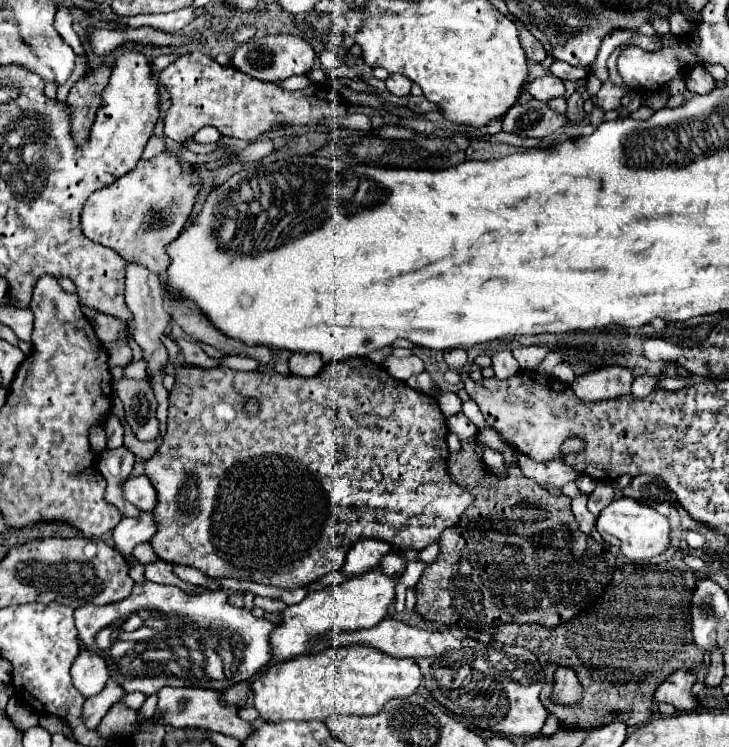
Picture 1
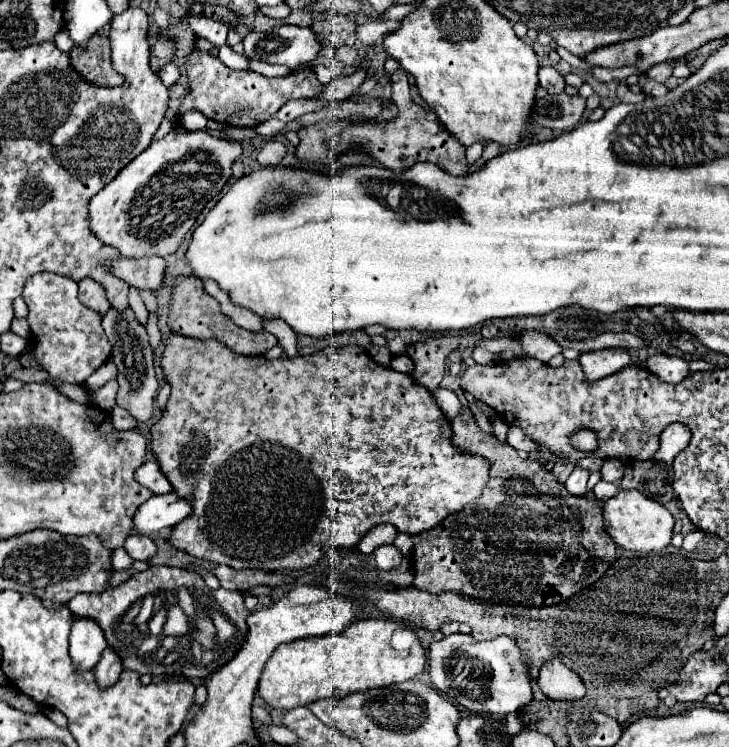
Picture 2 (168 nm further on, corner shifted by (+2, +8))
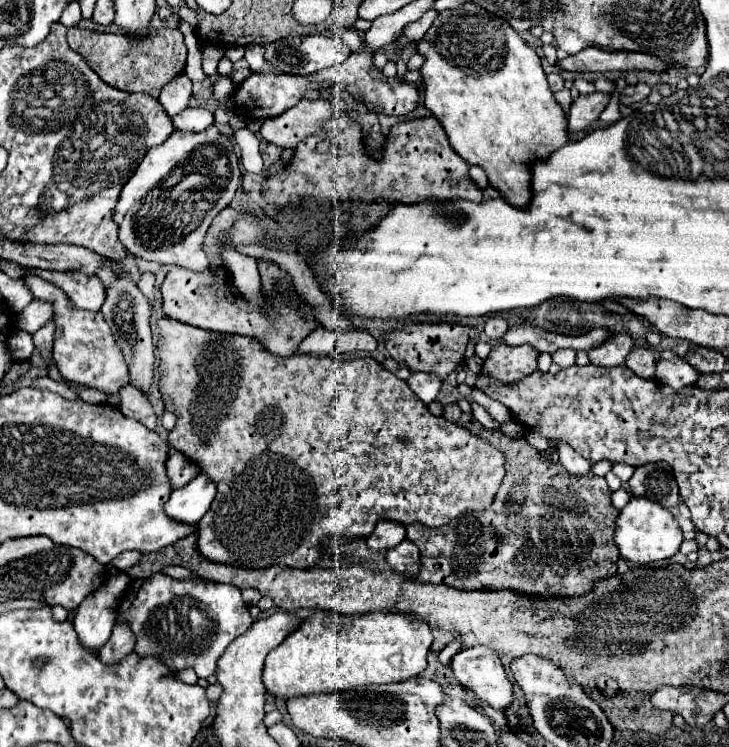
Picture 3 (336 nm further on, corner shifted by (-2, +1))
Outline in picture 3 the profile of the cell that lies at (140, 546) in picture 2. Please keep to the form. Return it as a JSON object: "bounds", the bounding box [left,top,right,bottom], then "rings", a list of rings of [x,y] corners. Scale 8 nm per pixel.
{"bounds":[109,550,141,572],"rings":[[[129,550],[129,552],[121,552],[117,558],[113,558],[113,562],[109,562],[109,566],[125,572],[129,566],[137,564],[141,558],[141,552],[135,552],[135,550]]]}

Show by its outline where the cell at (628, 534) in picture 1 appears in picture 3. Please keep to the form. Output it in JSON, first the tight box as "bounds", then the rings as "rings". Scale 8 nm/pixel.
{"bounds":[615,496,683,564],"rings":[[[633,496],[617,518],[615,542],[625,560],[635,562],[635,564],[649,564],[649,562],[665,560],[665,558],[671,558],[673,554],[677,554],[679,546],[683,542],[683,532],[669,510],[661,508],[657,502],[653,502],[649,498]]]}

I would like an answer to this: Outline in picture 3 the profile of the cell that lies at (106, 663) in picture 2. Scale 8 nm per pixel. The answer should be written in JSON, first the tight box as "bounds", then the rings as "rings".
{"bounds":[99,622,135,664],"rings":[[[119,622],[113,628],[113,634],[105,648],[99,650],[99,658],[103,664],[117,664],[135,648],[135,634],[129,630],[127,622]]]}

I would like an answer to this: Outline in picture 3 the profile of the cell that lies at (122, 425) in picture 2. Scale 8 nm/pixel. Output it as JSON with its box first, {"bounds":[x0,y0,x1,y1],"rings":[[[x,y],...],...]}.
{"bounds":[119,388,157,430],"rings":[[[123,388],[120,390],[121,404],[119,410],[133,420],[139,420],[143,426],[155,430],[157,428],[157,416],[153,412],[153,406],[149,404],[149,400],[145,396],[139,394],[137,388]]]}

